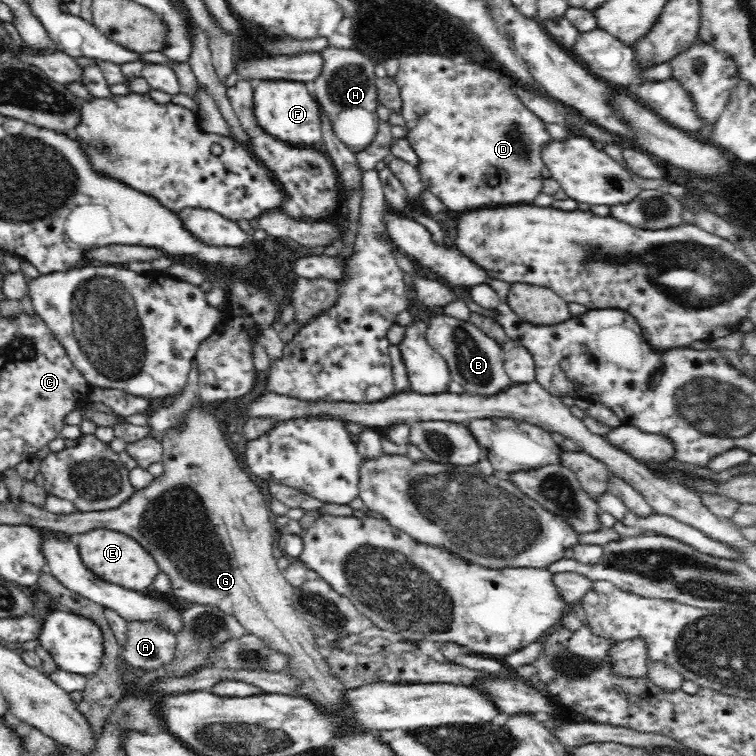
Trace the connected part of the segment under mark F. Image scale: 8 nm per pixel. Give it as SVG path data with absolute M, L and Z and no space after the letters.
M268 80L254 86L256 118L264 130L289 145L319 148L323 142L323 116L316 96L302 80Z

